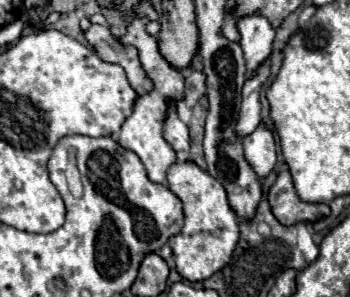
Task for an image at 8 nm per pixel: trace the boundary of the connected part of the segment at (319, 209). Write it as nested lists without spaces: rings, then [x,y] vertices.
[[[288,170],[278,174],[274,186],[268,192],[268,200],[272,206],[272,214],[284,226],[292,226],[296,222],[316,222],[330,214],[328,204],[304,204],[298,198]]]

